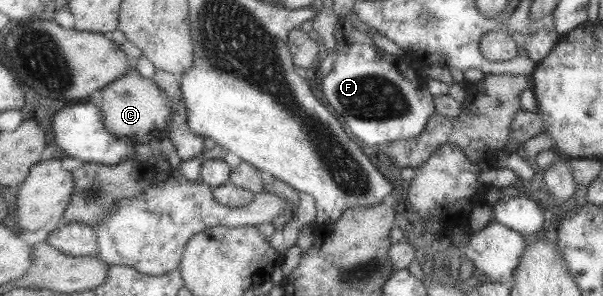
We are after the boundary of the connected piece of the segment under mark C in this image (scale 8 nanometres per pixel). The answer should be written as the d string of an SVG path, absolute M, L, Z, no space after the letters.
M128 67L126 73L101 88L102 126L114 136L131 138L137 144L148 143L152 138L161 138L161 130L166 126L171 114L168 95L160 90L152 79L142 77L135 67Z

